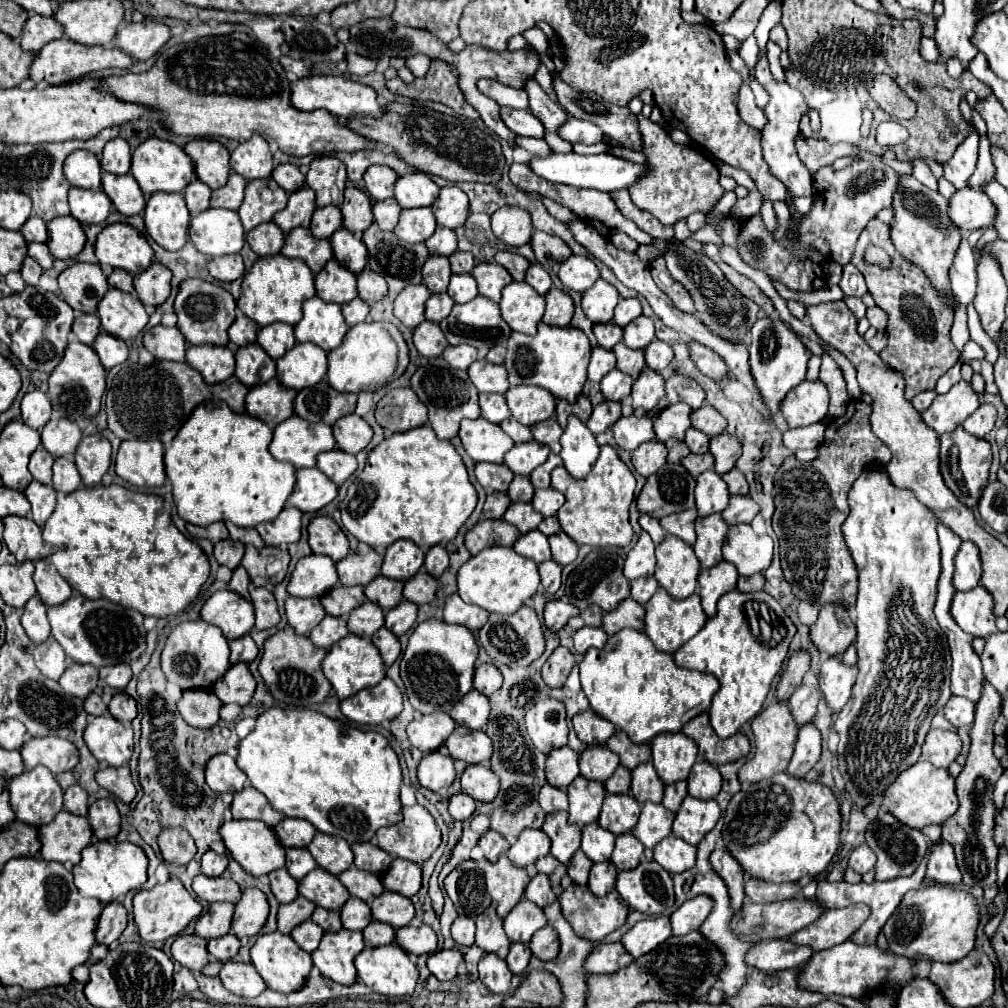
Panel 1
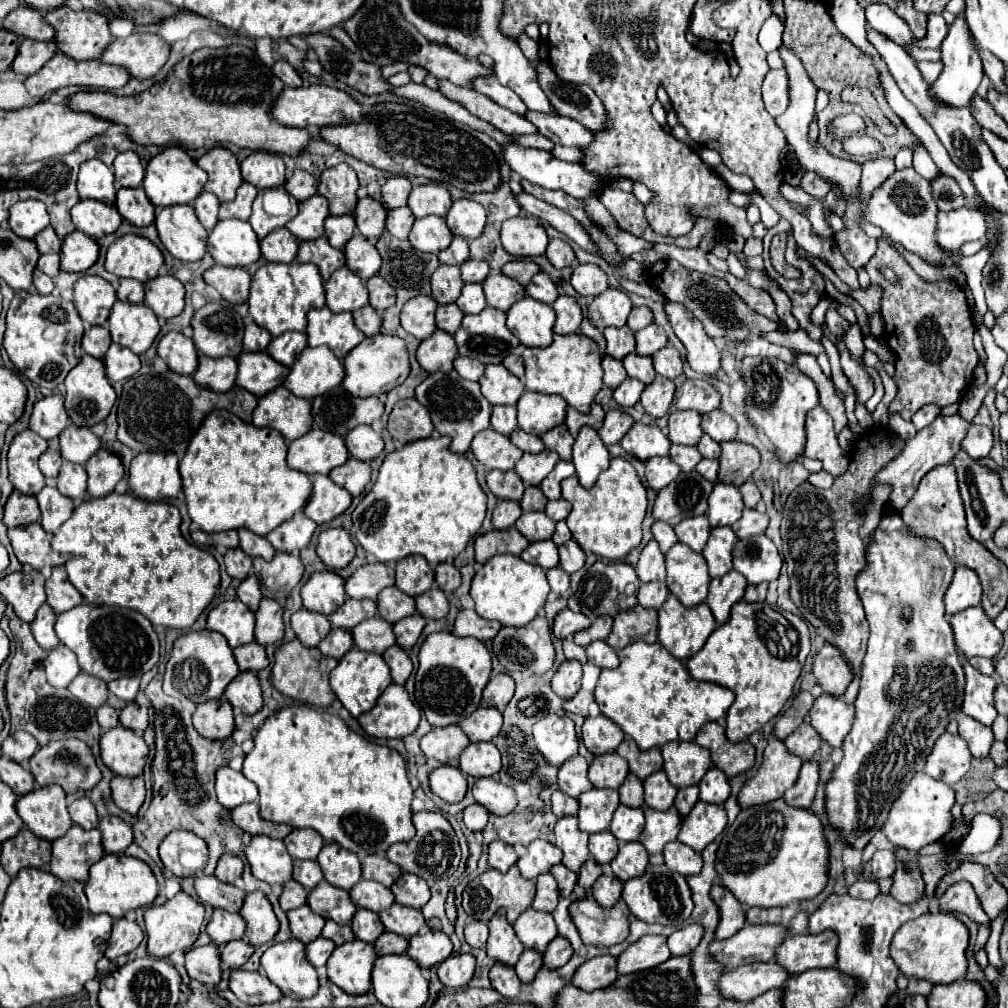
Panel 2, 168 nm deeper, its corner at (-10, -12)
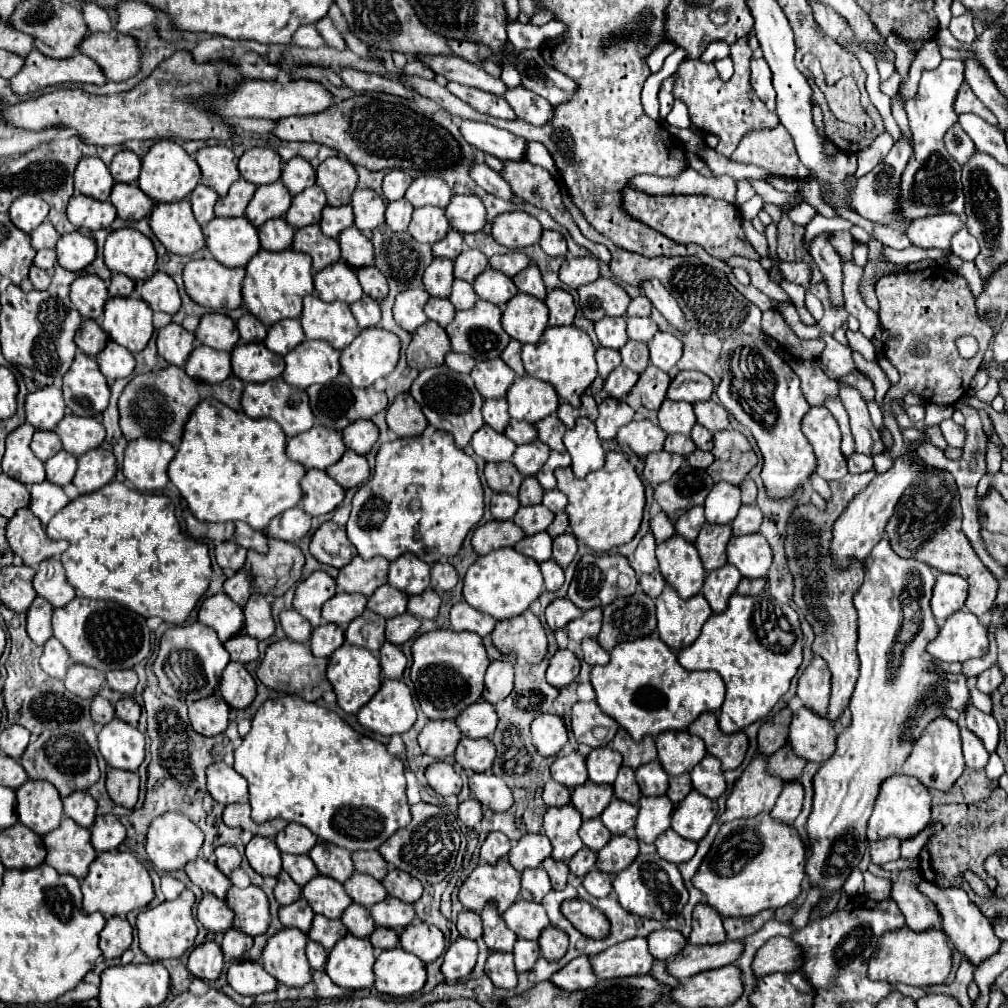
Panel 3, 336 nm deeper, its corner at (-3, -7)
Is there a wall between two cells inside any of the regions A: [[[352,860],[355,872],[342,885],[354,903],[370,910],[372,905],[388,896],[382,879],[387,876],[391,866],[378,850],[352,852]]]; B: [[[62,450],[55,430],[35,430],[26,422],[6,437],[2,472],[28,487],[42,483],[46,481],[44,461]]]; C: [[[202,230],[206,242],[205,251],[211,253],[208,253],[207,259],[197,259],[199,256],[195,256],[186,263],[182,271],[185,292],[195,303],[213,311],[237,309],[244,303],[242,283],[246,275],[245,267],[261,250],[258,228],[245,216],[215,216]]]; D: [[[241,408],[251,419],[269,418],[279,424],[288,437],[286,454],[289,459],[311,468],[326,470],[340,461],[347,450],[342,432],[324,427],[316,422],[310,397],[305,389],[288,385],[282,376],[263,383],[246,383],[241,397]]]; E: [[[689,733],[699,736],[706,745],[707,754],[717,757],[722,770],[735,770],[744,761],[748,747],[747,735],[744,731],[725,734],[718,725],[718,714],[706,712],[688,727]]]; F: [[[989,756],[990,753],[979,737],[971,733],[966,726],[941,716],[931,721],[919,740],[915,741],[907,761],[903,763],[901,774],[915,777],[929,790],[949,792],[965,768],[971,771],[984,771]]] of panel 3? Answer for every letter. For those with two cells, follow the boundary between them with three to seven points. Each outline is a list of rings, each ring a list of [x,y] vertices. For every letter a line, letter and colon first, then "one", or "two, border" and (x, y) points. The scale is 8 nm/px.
A: two, border (355, 871), (367, 872), (381, 881)
B: two, border (36, 430), (31, 437), (29, 448), (43, 462)
C: two, border (208, 256), (214, 257), (226, 266), (242, 266), (244, 268)
D: two, border (317, 423), (307, 430), (288, 438)
E: one
F: two, border (961, 725), (959, 728), (961, 751), (966, 767)

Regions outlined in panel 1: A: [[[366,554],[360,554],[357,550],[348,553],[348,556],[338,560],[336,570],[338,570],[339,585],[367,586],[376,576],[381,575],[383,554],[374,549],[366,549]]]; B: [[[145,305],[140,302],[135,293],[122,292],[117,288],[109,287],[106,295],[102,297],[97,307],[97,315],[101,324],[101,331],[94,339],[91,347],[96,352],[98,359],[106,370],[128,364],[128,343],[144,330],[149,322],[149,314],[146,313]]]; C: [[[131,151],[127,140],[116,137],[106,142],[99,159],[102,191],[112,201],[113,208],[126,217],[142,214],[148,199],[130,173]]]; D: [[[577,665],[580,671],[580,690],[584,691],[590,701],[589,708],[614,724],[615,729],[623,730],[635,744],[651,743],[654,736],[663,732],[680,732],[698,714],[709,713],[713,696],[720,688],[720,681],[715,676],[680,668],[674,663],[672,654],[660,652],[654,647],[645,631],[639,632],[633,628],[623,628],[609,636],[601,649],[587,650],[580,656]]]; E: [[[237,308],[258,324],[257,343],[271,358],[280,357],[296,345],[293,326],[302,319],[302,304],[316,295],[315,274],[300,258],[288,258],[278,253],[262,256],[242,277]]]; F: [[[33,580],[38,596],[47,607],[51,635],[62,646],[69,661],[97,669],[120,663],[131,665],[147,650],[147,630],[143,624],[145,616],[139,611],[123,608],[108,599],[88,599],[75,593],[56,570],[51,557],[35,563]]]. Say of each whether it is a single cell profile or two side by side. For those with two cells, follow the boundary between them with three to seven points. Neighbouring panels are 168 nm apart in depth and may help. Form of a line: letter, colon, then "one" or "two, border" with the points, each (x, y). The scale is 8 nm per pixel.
A: one
B: two, border (101, 331), (107, 331), (128, 342)
C: two, border (102, 171), (118, 174), (129, 173)
D: one
E: two, border (292, 327), (284, 321), (274, 321), (259, 328)
F: two, border (74, 592), (60, 603), (47, 607)

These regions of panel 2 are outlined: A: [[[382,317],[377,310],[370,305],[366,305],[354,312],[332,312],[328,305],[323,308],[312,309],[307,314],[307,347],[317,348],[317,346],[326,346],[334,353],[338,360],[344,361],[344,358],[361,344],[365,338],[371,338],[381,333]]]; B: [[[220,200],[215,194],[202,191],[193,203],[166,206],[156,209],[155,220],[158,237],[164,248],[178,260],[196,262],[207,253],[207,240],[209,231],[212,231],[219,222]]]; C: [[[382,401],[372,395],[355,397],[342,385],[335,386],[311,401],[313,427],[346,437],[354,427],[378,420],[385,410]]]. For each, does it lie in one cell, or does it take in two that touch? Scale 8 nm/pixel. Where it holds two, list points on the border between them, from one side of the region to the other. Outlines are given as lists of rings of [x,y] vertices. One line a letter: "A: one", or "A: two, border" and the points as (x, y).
A: two, border (351, 312), (353, 323), (365, 337)
B: two, border (193, 202), (197, 220), (208, 231)
C: one

